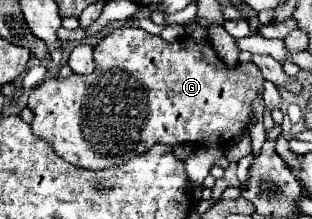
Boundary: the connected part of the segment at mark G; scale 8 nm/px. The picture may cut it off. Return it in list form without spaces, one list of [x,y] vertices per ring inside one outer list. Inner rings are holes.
[[[121,26],[121,28],[115,28],[113,32],[109,32],[107,36],[103,36],[97,46],[95,46],[95,70],[87,76],[77,76],[77,74],[71,74],[69,78],[65,80],[57,80],[57,78],[49,78],[45,80],[43,84],[39,84],[37,88],[33,88],[31,96],[29,96],[29,108],[31,112],[35,114],[33,122],[31,122],[31,128],[35,132],[35,136],[39,136],[41,140],[45,140],[47,144],[51,144],[51,148],[67,162],[79,166],[79,168],[89,168],[89,170],[103,170],[103,168],[109,168],[109,166],[119,166],[119,164],[125,164],[131,156],[137,156],[137,154],[143,154],[147,152],[153,144],[167,144],[167,146],[175,146],[175,144],[195,144],[199,148],[205,148],[209,144],[227,144],[231,142],[237,134],[241,134],[243,130],[247,130],[247,124],[251,122],[251,108],[253,108],[253,102],[257,96],[263,94],[263,82],[265,78],[261,76],[259,68],[255,68],[255,64],[251,62],[239,62],[235,68],[229,68],[219,56],[217,52],[213,50],[211,42],[209,40],[191,40],[191,36],[183,36],[179,38],[177,42],[165,42],[161,36],[157,34],[149,34],[141,28],[135,28],[135,26]]]

